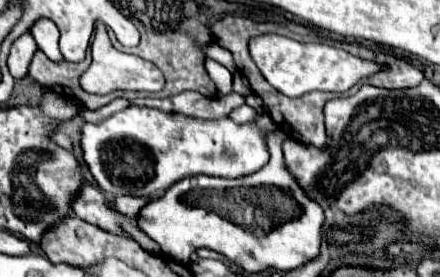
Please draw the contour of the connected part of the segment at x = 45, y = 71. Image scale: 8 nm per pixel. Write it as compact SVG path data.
M91 46L82 63L68 63L68 61L56 63L48 59L42 49L38 49L28 67L28 75L34 77L46 89L60 89L60 91L54 91L58 95L64 95L68 99L80 99L80 103L86 105L86 109L100 109L108 105L112 97L92 97L80 91L80 75L88 69L91 62Z

